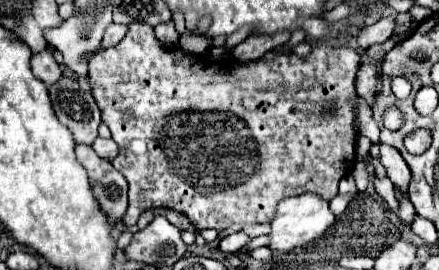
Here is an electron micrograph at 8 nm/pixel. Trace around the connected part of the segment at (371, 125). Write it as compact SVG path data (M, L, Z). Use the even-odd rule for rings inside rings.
M356 98L356 129L360 136L370 138L372 144L380 144L378 140L378 124L372 118L372 108L368 106L368 102L364 98Z

